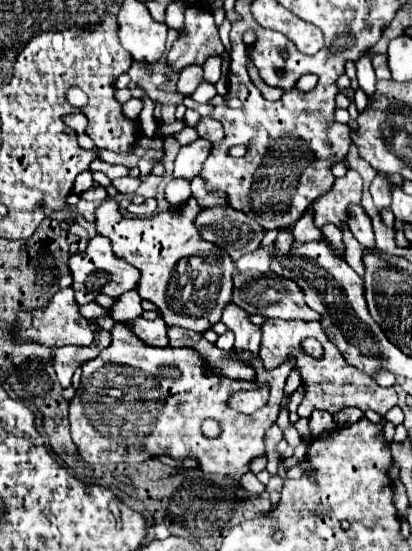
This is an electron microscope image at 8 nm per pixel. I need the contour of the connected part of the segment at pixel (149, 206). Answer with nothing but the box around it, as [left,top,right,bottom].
[128,198,157,217]

